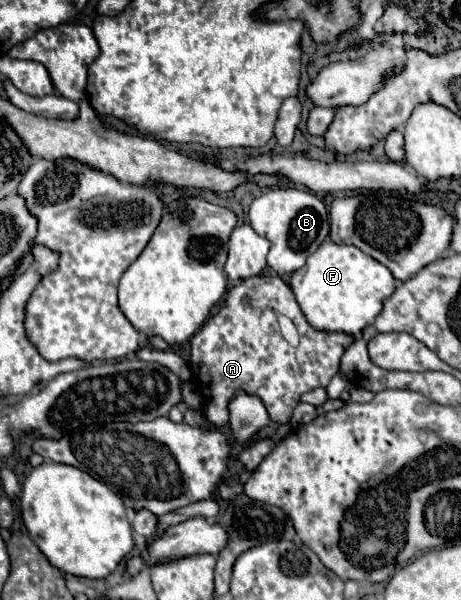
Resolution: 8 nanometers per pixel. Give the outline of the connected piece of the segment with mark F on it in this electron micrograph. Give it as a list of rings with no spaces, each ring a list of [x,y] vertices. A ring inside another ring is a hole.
[[[325,240],[307,258],[307,264],[293,272],[289,286],[301,312],[315,330],[359,336],[381,312],[383,300],[395,292],[397,284],[387,266],[379,264],[359,248]]]

